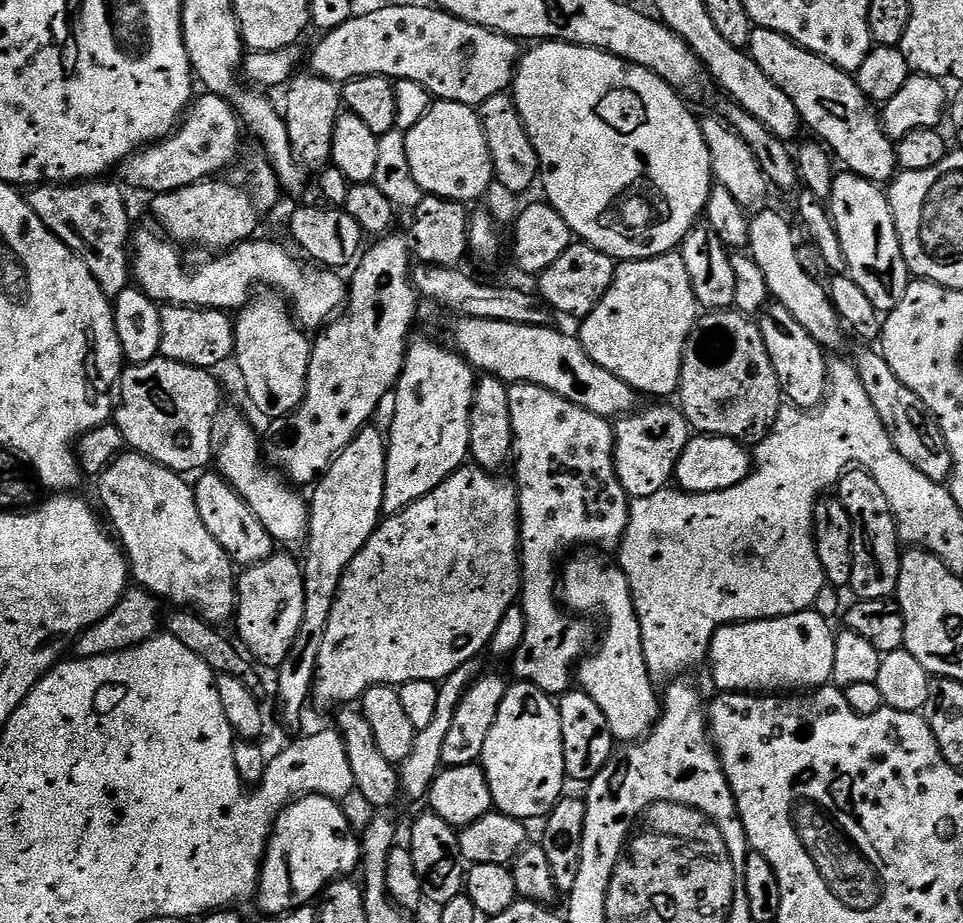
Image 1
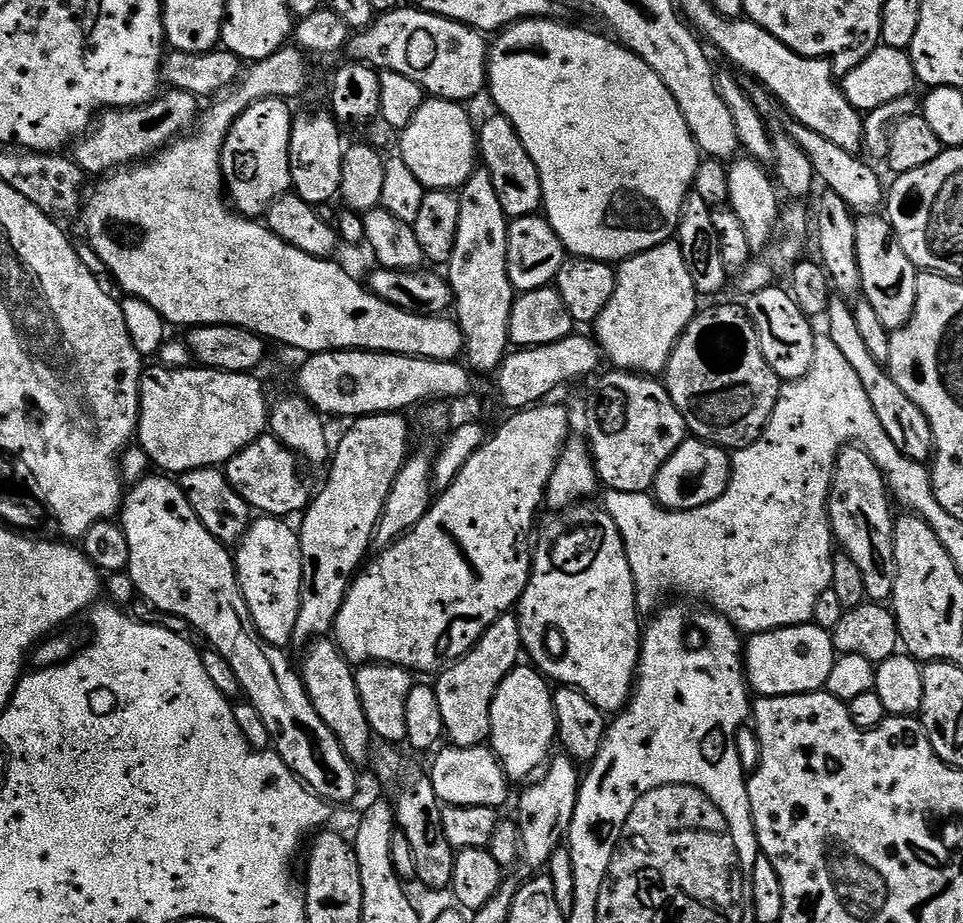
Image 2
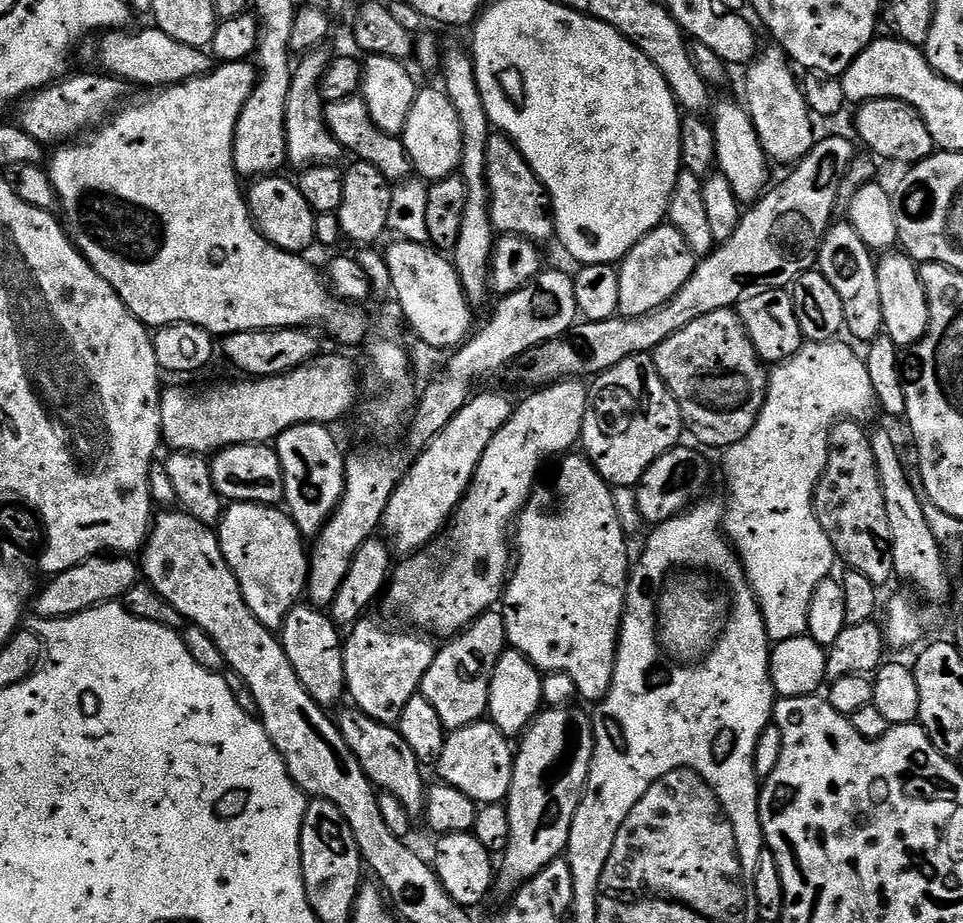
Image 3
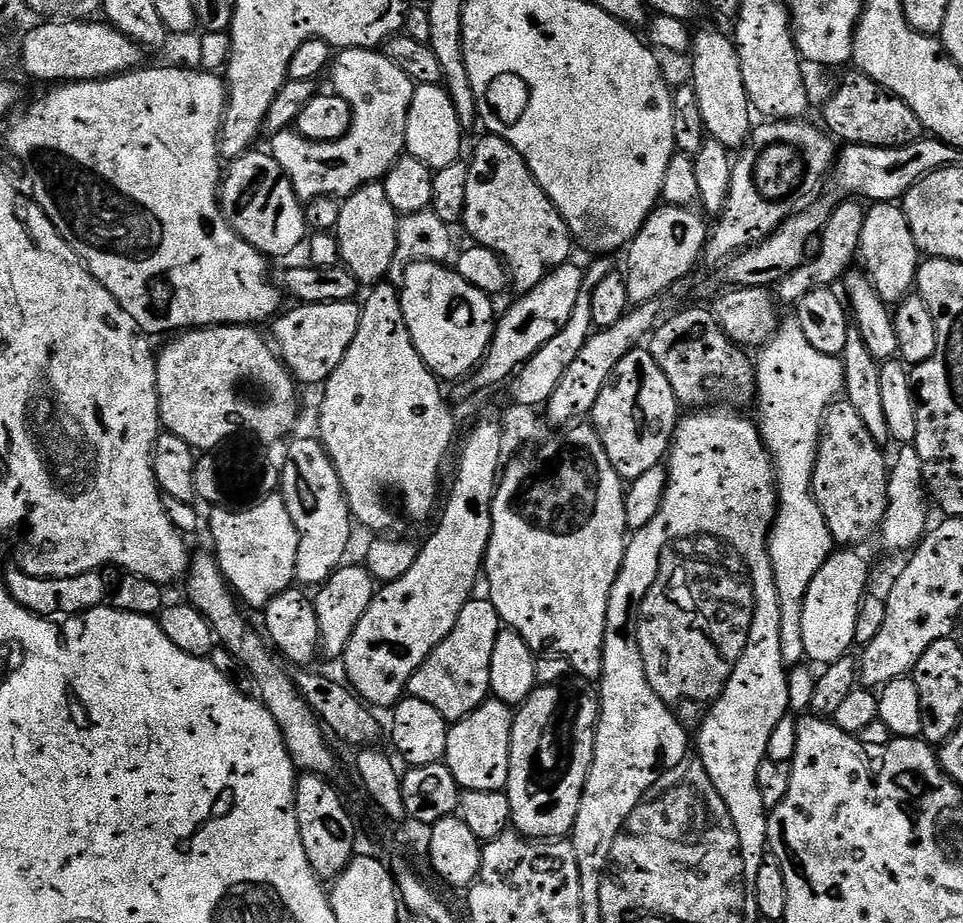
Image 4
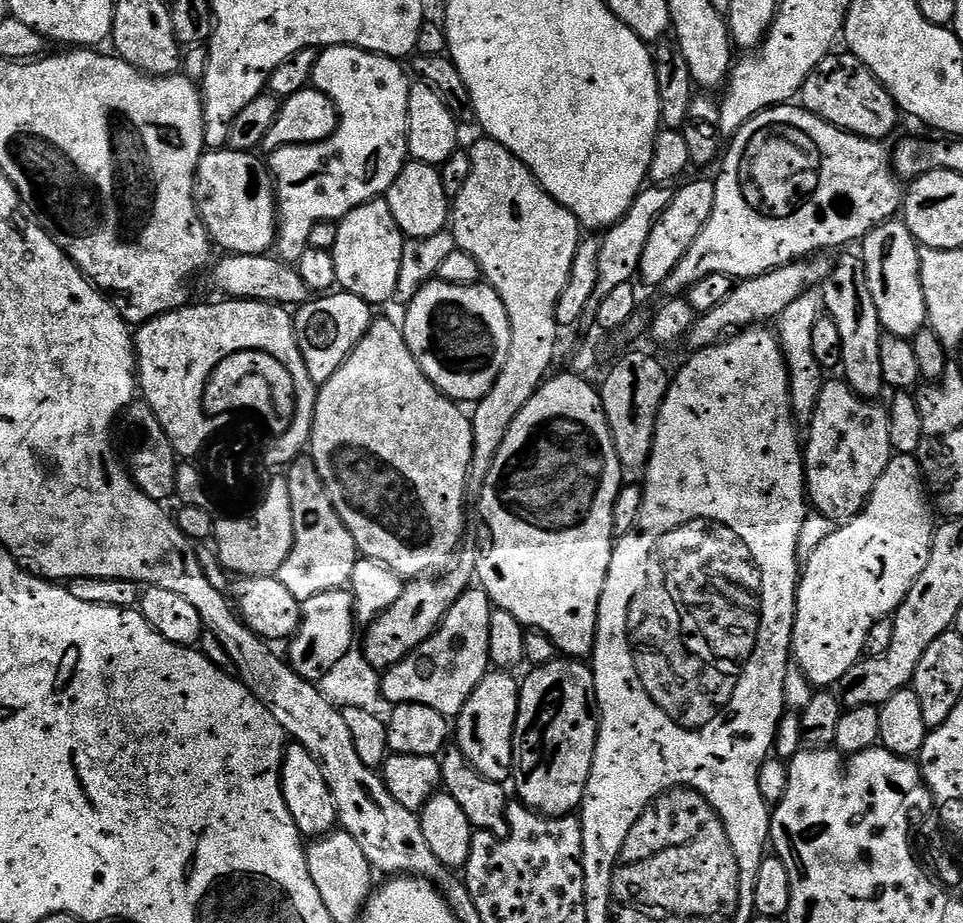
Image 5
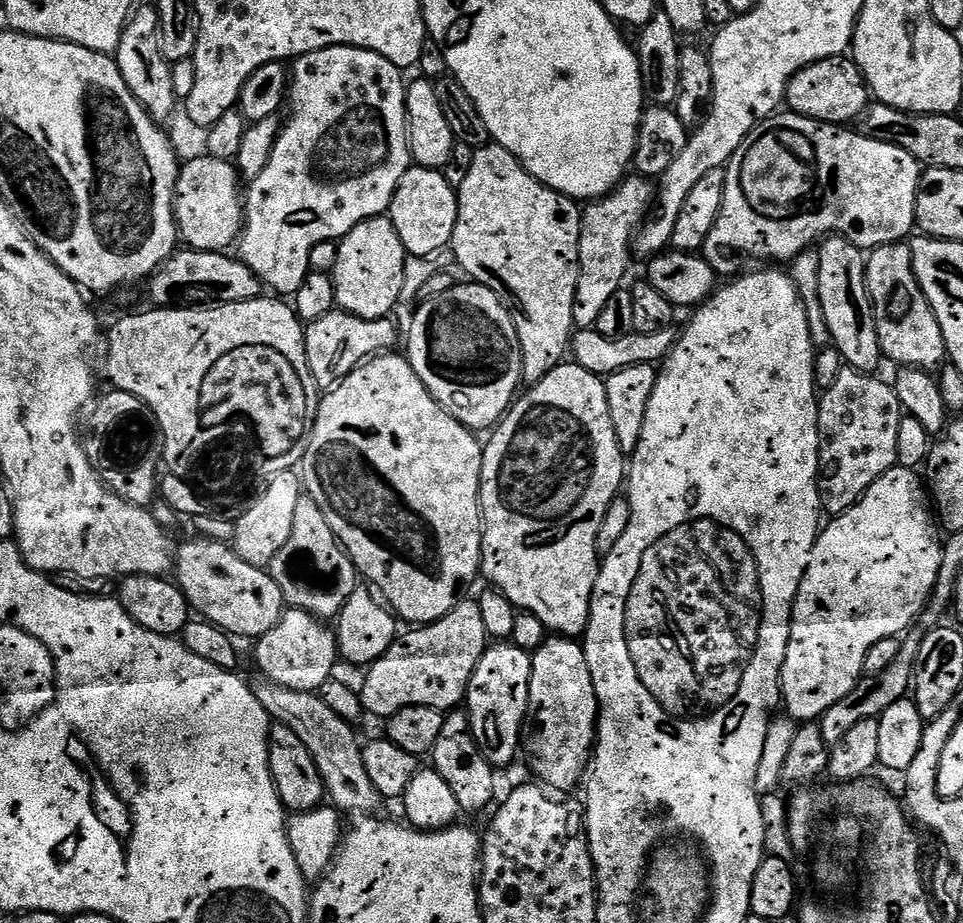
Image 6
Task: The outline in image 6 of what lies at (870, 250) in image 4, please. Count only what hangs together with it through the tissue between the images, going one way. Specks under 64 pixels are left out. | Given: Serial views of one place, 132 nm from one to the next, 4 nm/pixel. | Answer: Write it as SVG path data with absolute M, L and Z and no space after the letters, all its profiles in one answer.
M901 242L873 248L866 263L868 293L872 295L872 308L876 312L881 353L887 359L889 356L896 366L939 369L946 360L944 335L938 326L938 318L914 274L911 247Z

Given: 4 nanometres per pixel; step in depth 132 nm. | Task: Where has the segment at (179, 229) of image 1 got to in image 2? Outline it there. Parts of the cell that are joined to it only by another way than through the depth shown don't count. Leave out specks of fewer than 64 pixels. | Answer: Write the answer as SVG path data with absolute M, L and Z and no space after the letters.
M255 100L247 110L238 117L226 142L222 146L220 155L220 169L224 175L224 187L231 207L240 215L249 218L260 218L267 213L269 206L279 196L289 195L292 188L292 175L290 174L290 134L294 112L288 109L288 100Z

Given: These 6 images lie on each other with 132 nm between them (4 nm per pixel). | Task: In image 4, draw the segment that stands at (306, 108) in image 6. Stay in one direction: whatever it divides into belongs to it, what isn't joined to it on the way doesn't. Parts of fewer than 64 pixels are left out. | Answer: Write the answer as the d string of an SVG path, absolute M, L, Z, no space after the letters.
M368 48L339 51L330 68L331 76L333 91L351 107L352 122L347 134L330 143L318 143L279 132L269 141L271 156L282 166L297 196L304 202L320 196L343 198L364 184L383 181L407 147L406 122L415 81L390 62L385 53Z

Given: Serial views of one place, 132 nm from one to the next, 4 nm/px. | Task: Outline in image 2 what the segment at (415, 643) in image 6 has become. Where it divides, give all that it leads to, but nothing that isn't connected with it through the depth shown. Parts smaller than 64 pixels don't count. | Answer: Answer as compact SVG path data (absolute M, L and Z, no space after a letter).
M505 614L486 629L479 642L465 656L448 665L435 677L434 687L438 694L438 707L442 710L444 734L451 747L479 748L489 743L494 694L506 674L510 674L521 663L523 652L519 615Z

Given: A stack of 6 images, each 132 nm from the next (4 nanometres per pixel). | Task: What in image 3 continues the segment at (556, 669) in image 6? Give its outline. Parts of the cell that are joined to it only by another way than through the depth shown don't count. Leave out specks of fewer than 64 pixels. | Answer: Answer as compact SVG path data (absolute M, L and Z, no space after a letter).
M545 707L540 715L529 724L519 737L518 747L512 761L512 785L508 791L506 807L510 818L510 842L502 854L504 865L499 865L494 888L498 893L515 894L521 886L537 876L550 862L561 859L567 853L570 830L574 814L580 805L580 797L588 784L588 771L592 765L592 752L596 740L592 737L592 716L589 713L575 712L575 707Z

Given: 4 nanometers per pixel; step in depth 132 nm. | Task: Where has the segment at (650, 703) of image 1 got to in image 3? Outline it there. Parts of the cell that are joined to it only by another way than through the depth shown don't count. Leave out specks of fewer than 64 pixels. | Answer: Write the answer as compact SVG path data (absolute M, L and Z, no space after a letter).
M564 454L555 461L556 469L545 475L532 489L527 504L520 509L520 515L515 521L514 528L514 567L510 572L510 579L502 593L502 615L504 625L508 631L508 644L515 651L521 652L535 668L541 673L561 672L570 678L574 678L574 686L581 697L599 702L610 690L614 678L614 666L616 665L616 643L620 641L620 619L624 616L624 599L628 596L628 577L630 575L630 559L628 560L628 544L624 527L620 525L620 519L614 506L612 497L613 489L596 472L594 465L583 454Z

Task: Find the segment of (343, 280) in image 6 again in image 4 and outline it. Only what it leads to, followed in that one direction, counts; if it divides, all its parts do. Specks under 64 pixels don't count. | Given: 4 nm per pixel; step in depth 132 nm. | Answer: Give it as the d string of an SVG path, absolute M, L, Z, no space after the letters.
M383 183L364 184L356 192L343 197L334 235L340 247L341 261L356 279L357 285L378 284L388 276L396 253L397 219L398 213L394 206L390 206Z

